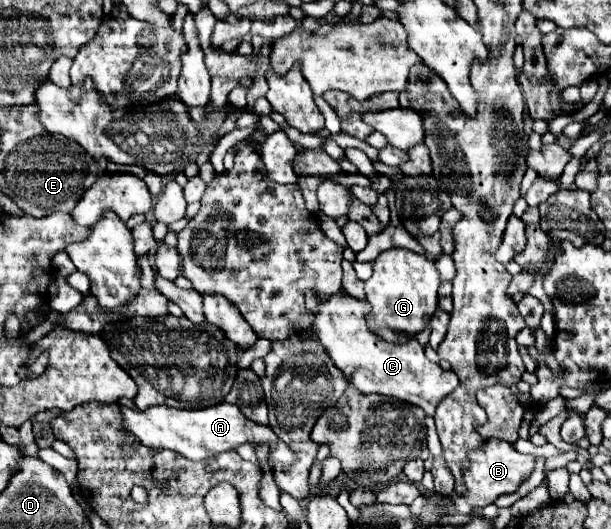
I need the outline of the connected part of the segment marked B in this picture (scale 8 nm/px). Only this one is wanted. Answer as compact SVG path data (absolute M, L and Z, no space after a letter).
M482 449L482 451L472 451L470 457L470 469L464 471L464 481L466 481L466 491L462 495L452 493L450 497L454 499L452 507L444 507L446 495L436 495L436 507L440 513L470 513L474 507L486 507L494 503L500 495L506 493L516 493L522 481L530 479L536 459L530 455L522 455L514 449Z

